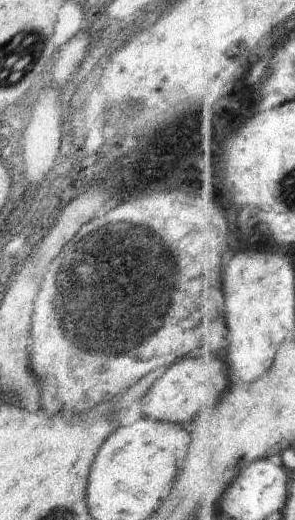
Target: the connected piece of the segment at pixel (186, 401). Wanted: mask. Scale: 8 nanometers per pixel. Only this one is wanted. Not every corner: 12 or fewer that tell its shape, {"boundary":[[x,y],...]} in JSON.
{"boundary":[[182,359],[152,383],[140,411],[184,423],[218,407],[220,359]]}

